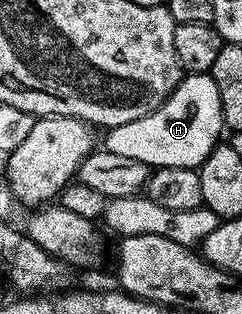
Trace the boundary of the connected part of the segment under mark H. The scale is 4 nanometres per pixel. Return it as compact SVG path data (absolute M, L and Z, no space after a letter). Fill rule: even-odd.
M190 73L182 76L177 89L154 113L148 113L143 119L131 119L131 123L112 126L103 141L103 148L111 151L111 155L123 155L126 159L139 159L151 167L187 167L197 169L211 155L211 151L222 140L223 107L219 99L219 91L215 87L215 79L209 73Z

